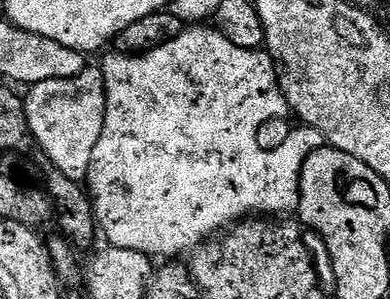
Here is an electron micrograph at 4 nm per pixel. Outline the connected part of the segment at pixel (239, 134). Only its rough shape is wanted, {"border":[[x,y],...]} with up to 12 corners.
{"border":[[207,24],[101,63],[85,179],[117,248],[299,209],[325,139]]}

